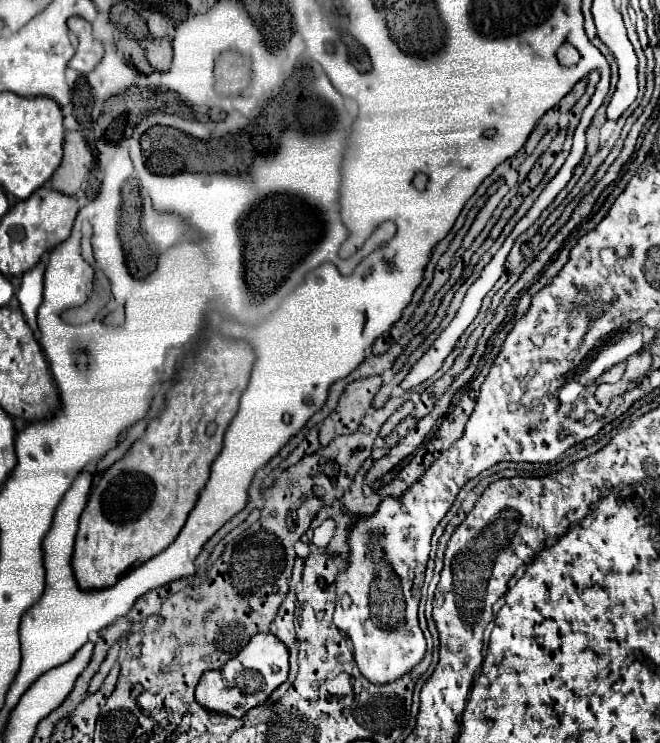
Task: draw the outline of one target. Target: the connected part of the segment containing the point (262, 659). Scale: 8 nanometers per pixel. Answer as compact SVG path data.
M259 633L259 635L253 635L251 641L239 651L239 655L227 661L223 669L219 669L217 673L219 677L213 677L213 671L203 673L195 691L195 699L199 701L199 705L203 705L209 711L217 711L217 713L225 713L235 719L241 719L249 709L265 703L265 699L281 683L287 681L289 651L277 637L269 633Z

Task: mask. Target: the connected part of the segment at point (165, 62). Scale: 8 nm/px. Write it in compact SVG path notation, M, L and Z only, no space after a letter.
M149 37L145 53L147 53L147 59L155 71L167 71L171 65L171 55L173 55L171 39L169 37L163 37L163 39Z

